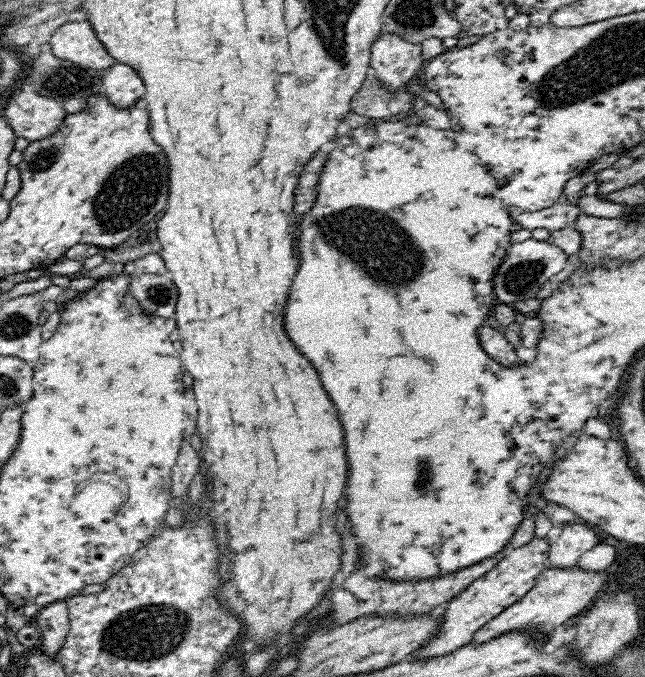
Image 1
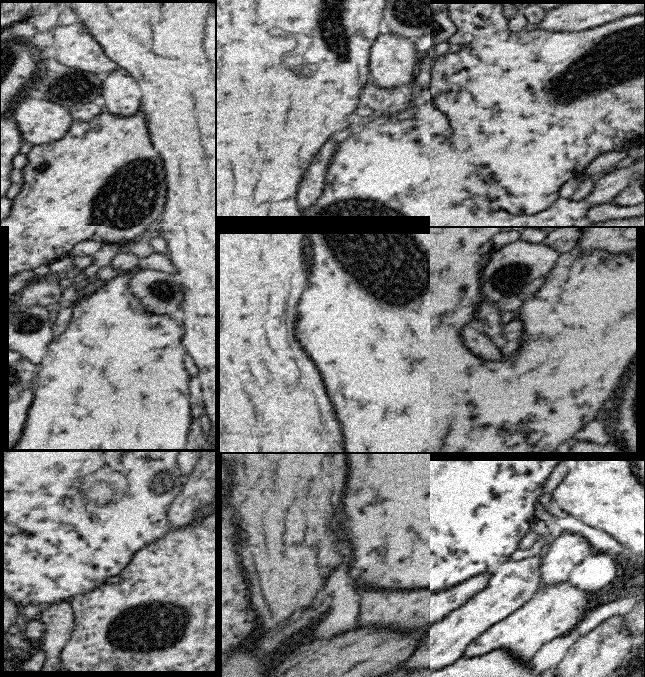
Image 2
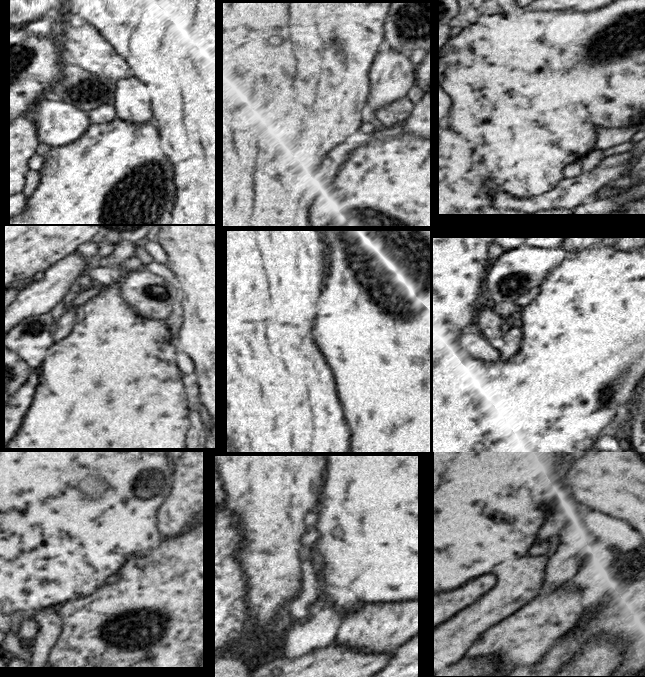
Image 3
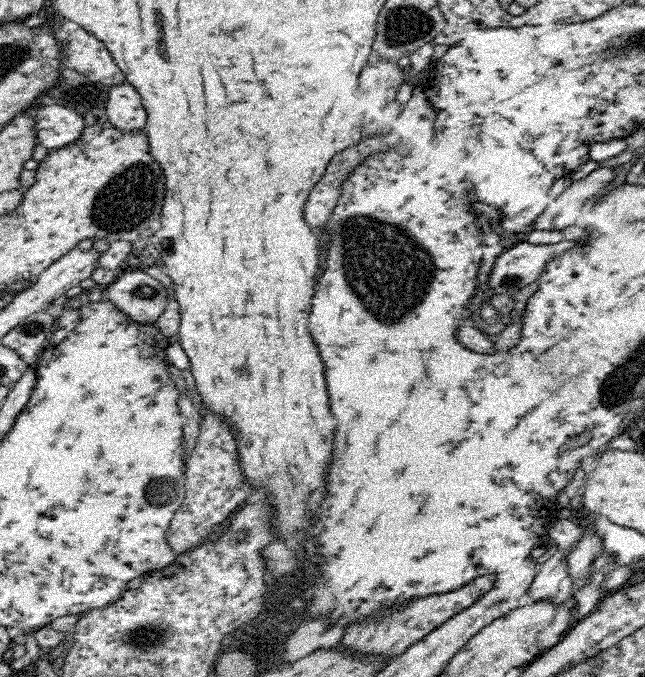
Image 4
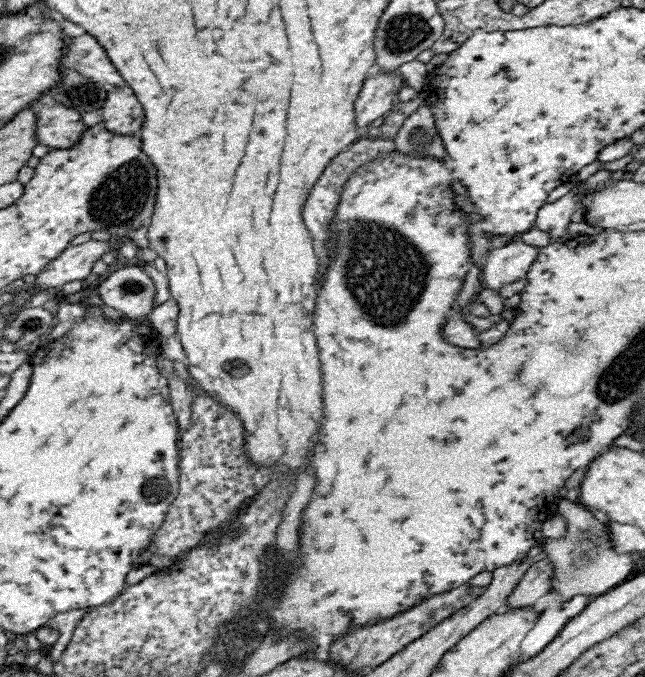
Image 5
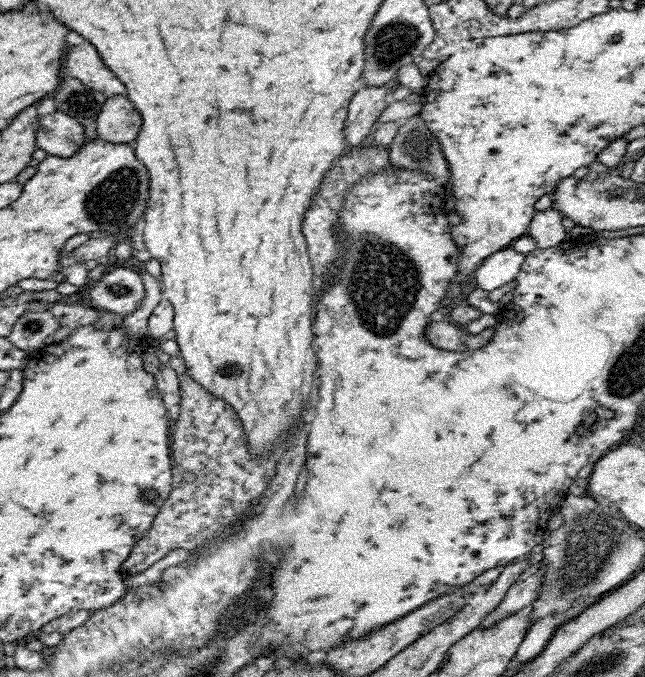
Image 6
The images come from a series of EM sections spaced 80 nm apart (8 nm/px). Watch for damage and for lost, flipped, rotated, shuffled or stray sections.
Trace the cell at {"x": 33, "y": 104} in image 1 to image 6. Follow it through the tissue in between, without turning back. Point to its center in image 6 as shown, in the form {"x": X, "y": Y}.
{"x": 59, "y": 136}

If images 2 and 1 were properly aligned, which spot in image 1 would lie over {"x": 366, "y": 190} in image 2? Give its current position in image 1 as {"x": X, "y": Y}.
{"x": 364, "y": 200}

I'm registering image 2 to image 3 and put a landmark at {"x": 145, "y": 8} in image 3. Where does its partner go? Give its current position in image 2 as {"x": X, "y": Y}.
{"x": 131, "y": 9}

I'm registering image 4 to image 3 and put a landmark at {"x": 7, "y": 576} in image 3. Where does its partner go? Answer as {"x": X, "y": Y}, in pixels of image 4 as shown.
{"x": 20, "y": 584}

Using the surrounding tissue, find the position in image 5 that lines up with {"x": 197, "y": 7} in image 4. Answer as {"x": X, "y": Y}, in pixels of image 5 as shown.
{"x": 192, "y": 4}

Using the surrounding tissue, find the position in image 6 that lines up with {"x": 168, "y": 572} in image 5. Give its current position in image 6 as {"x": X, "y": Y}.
{"x": 163, "y": 577}

